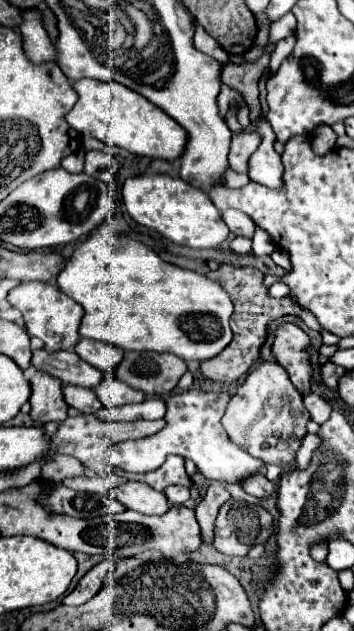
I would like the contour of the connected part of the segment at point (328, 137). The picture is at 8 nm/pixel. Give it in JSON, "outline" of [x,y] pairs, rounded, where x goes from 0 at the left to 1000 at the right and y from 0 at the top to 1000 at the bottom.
{"outline":[[[895,201],[884,211],[879,211],[879,236],[890,246],[924,246],[929,239],[946,236],[946,220],[952,214],[941,211],[935,201]]]}

